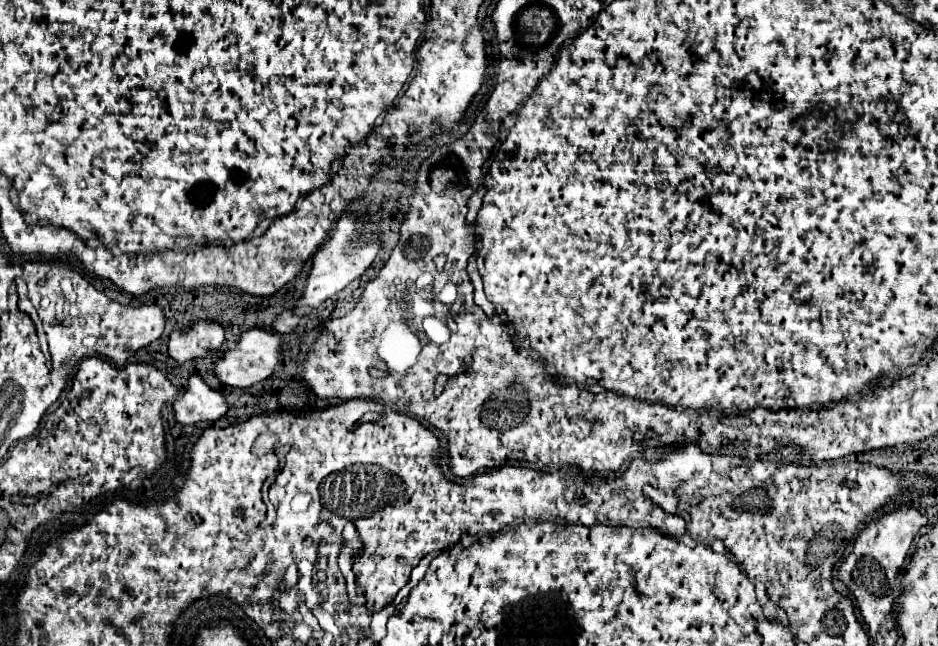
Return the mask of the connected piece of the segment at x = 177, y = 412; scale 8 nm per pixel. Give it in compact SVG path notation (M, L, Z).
M190 376L188 388L174 402L174 416L180 424L196 424L218 420L228 412L228 402L222 390L210 388L200 376Z

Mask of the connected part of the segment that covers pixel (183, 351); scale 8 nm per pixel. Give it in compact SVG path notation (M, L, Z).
M194 322L188 332L172 332L168 340L168 352L178 362L198 360L214 354L224 344L224 328L214 322Z

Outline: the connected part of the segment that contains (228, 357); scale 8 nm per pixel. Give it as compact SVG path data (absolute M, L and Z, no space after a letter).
M252 328L240 336L240 342L234 350L228 350L214 364L214 372L228 386L248 388L248 386L272 376L278 364L282 364L282 334L278 334L274 330L264 330L264 328Z

